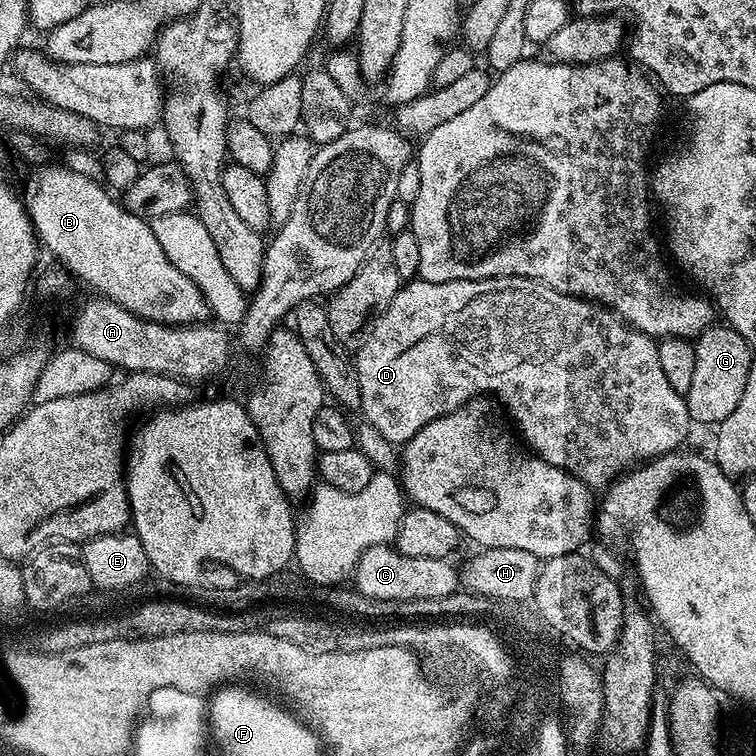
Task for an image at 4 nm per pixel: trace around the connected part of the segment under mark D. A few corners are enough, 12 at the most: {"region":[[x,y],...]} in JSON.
{"region":[[525,276],[413,278],[354,352],[402,446],[487,394],[604,490],[694,428],[657,341]]}

